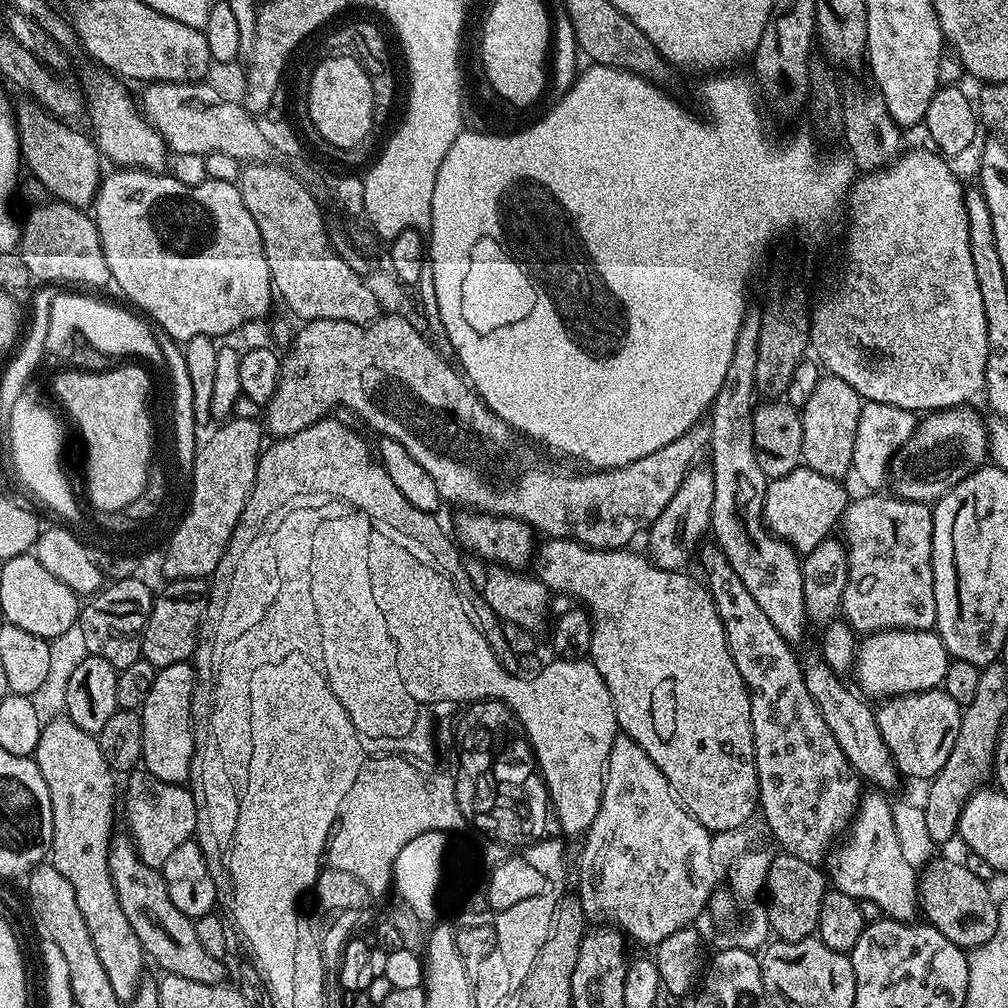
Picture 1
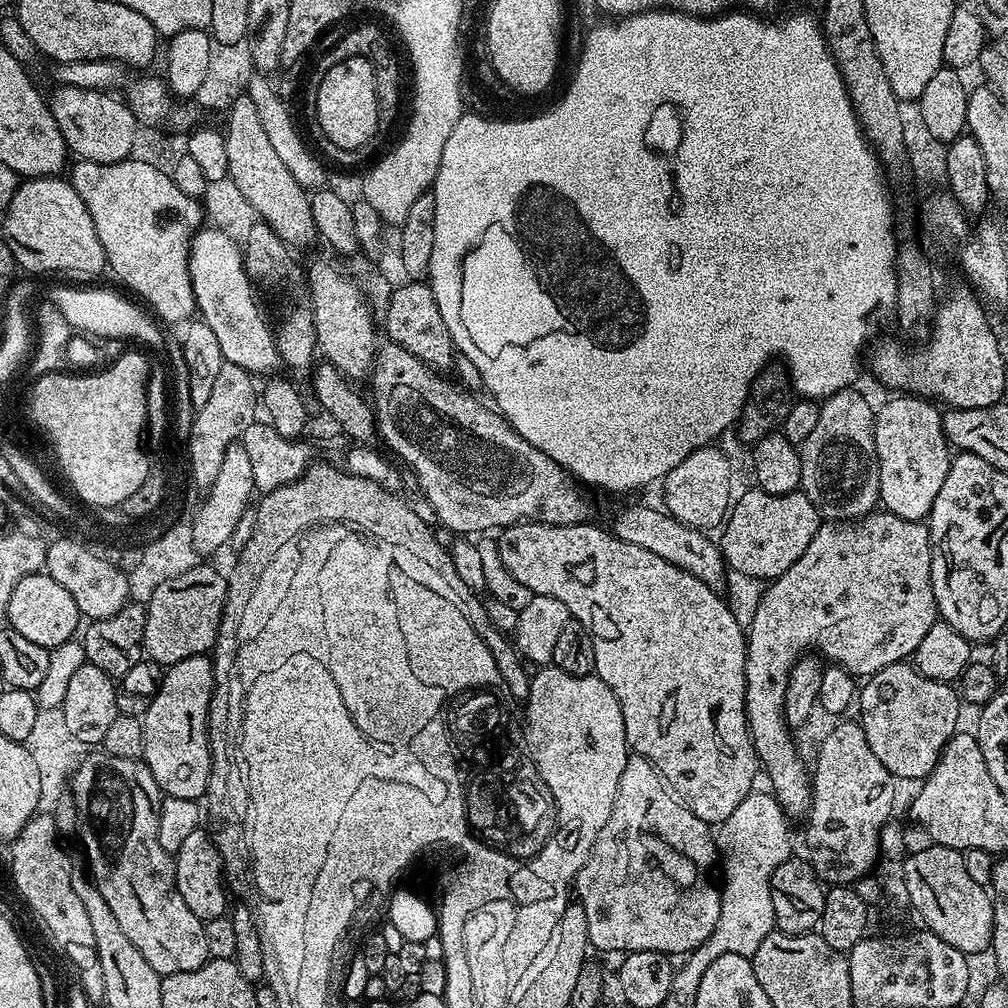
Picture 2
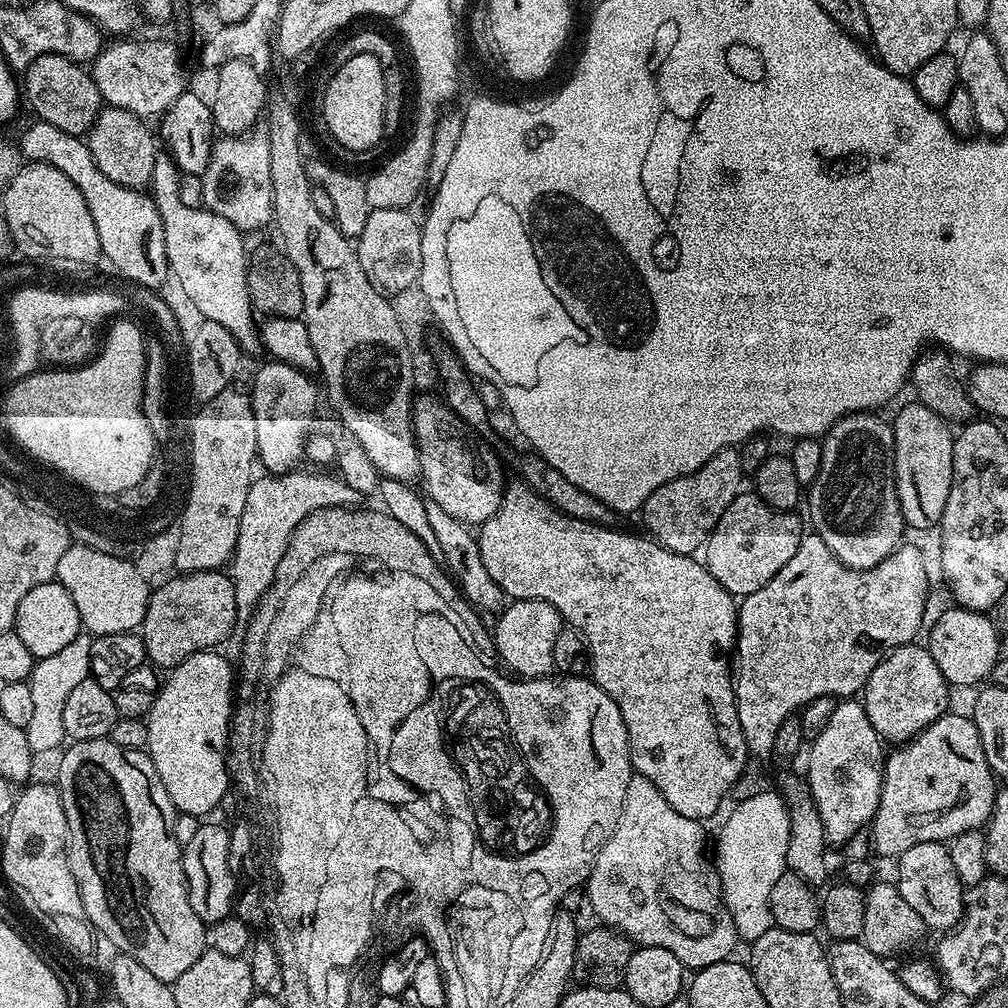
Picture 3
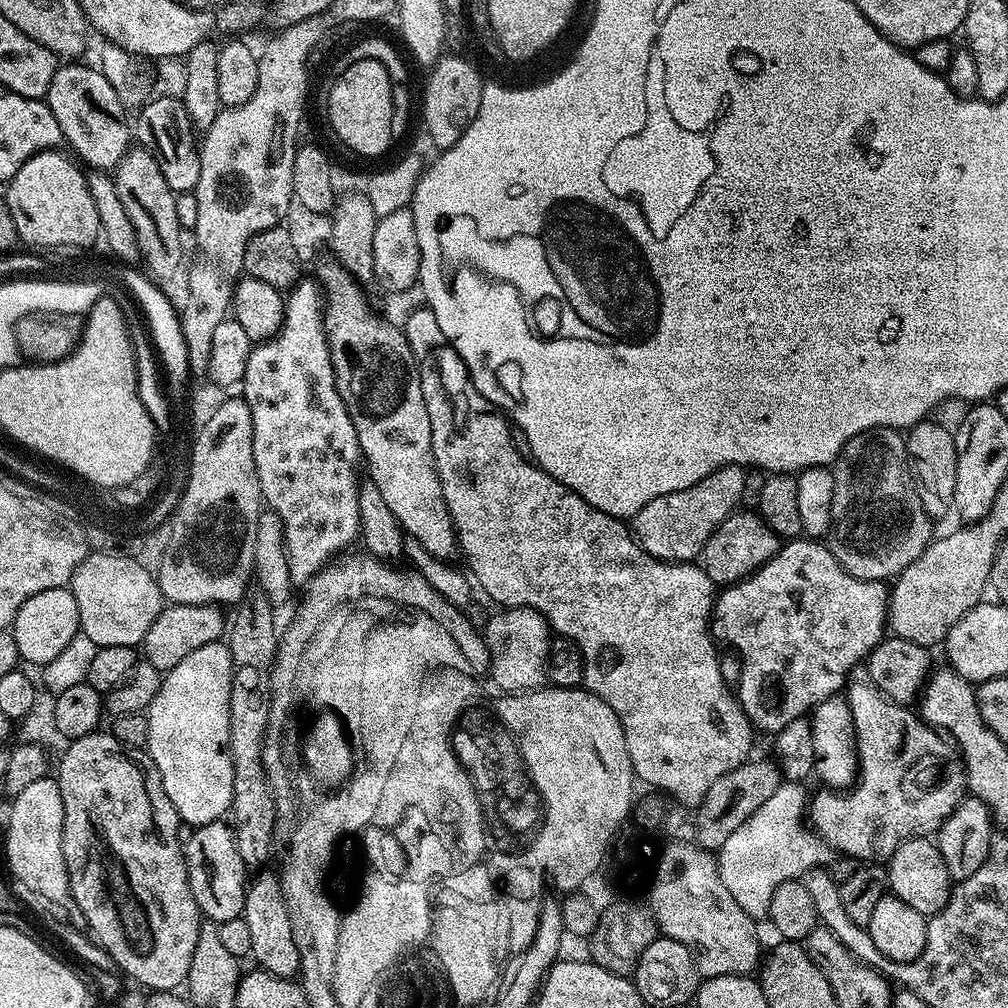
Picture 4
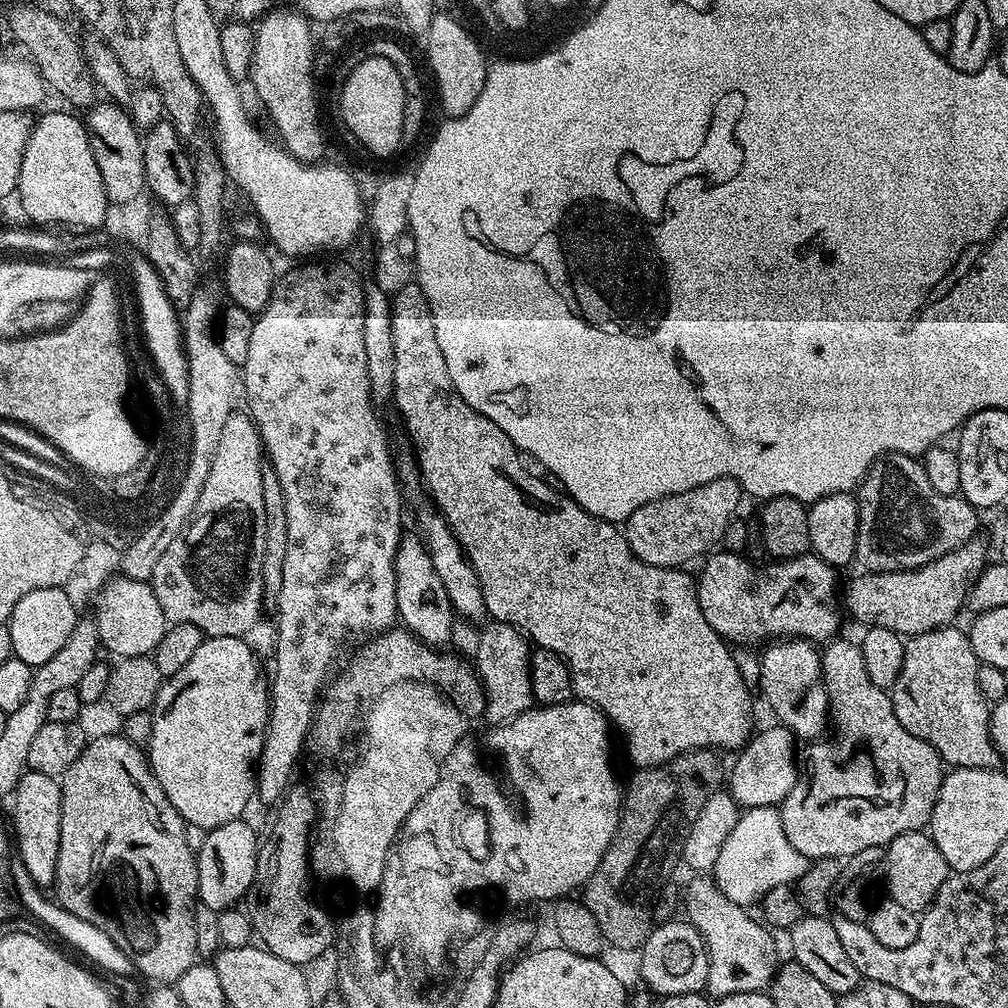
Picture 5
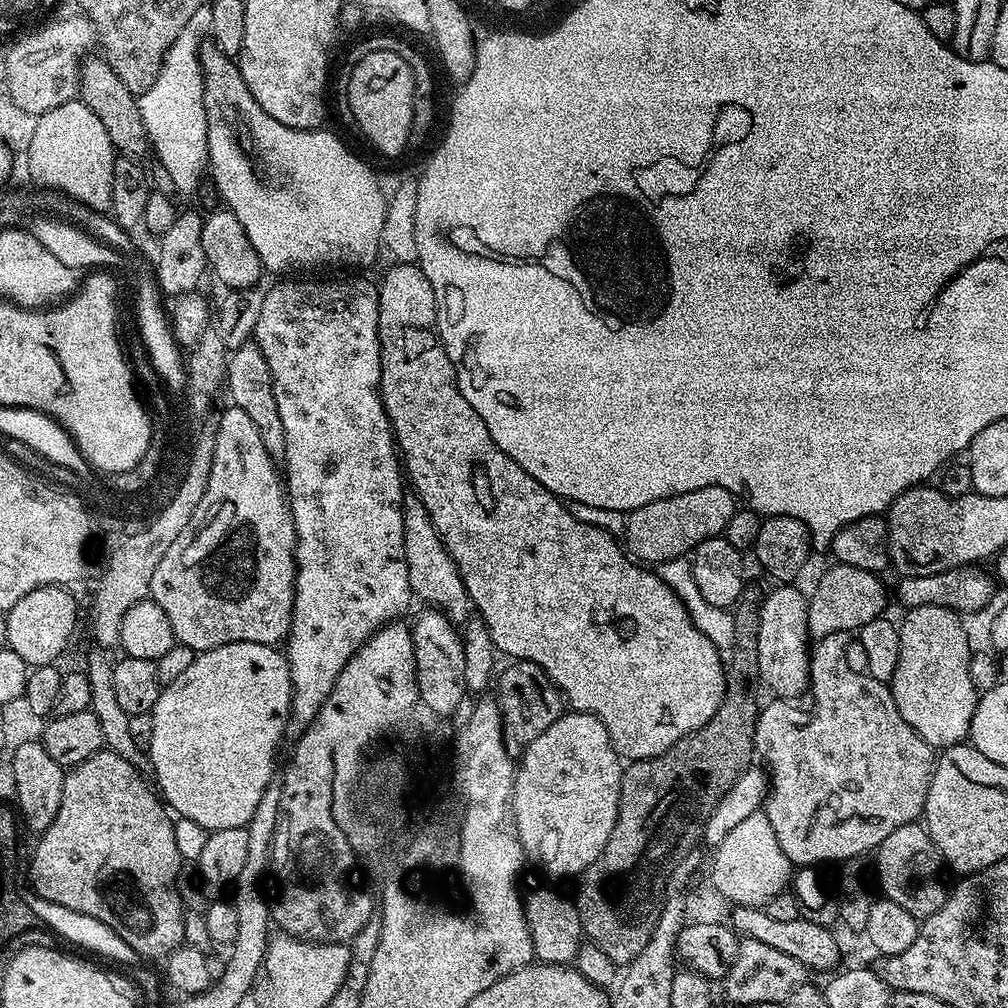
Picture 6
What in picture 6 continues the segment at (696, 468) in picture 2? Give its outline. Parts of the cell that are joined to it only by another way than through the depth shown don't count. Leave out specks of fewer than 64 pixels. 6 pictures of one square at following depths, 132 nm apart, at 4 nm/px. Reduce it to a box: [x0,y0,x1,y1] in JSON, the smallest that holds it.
[622,486,737,566]

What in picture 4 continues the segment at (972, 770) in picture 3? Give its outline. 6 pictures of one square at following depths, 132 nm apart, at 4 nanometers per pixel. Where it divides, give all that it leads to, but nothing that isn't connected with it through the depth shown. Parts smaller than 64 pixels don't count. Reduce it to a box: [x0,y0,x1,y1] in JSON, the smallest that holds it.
[806,666,965,862]

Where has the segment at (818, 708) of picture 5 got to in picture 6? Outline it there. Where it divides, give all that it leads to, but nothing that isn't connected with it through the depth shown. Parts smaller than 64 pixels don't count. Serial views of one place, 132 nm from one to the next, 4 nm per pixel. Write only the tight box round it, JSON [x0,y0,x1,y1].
[758,584,811,700]

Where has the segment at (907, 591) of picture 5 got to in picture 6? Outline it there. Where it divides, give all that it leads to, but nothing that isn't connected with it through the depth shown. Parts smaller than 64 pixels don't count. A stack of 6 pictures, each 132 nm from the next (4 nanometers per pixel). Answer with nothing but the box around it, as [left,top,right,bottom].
[808,563,885,641]

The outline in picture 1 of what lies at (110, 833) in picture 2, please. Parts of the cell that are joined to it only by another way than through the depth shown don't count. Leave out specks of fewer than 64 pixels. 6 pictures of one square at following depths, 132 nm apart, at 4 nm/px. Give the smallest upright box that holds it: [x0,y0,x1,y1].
[110,834,225,983]

